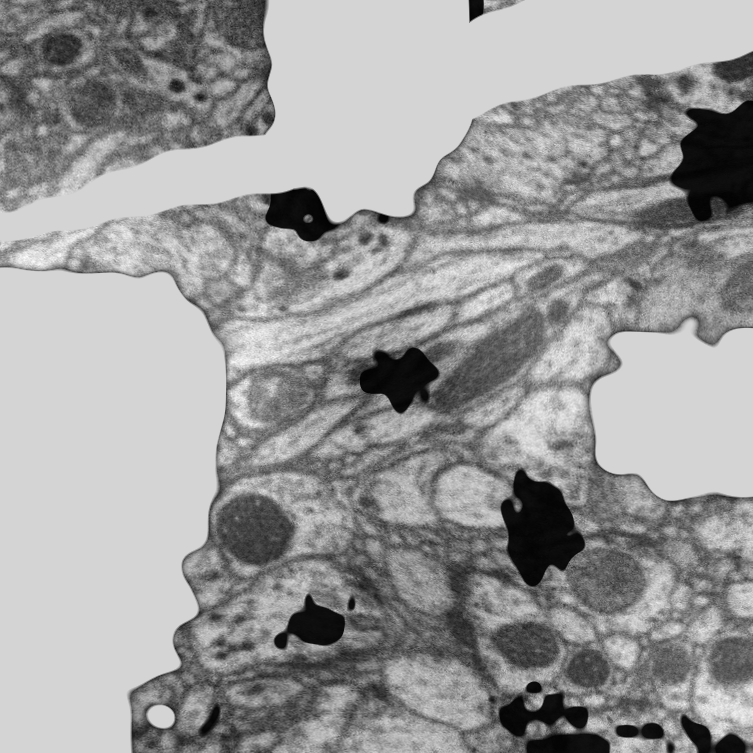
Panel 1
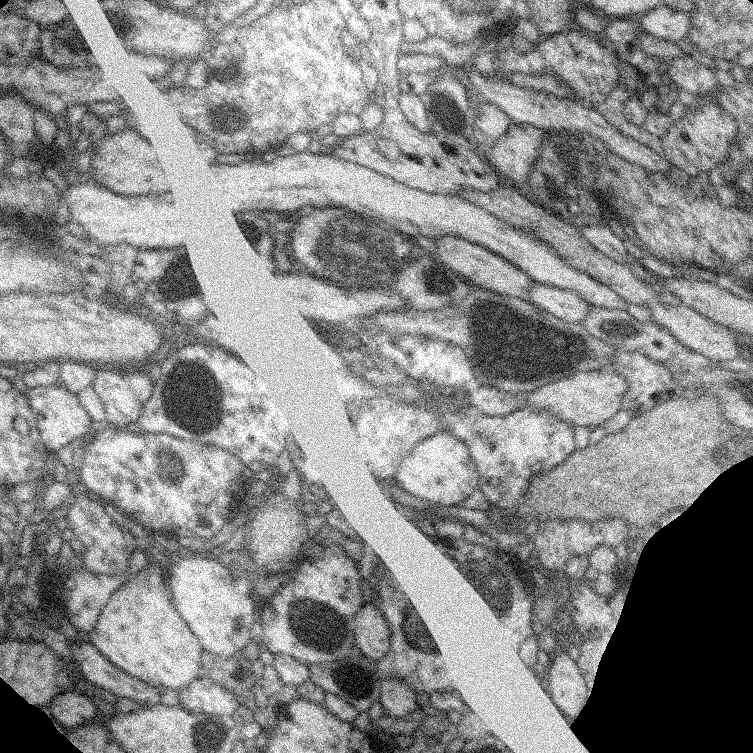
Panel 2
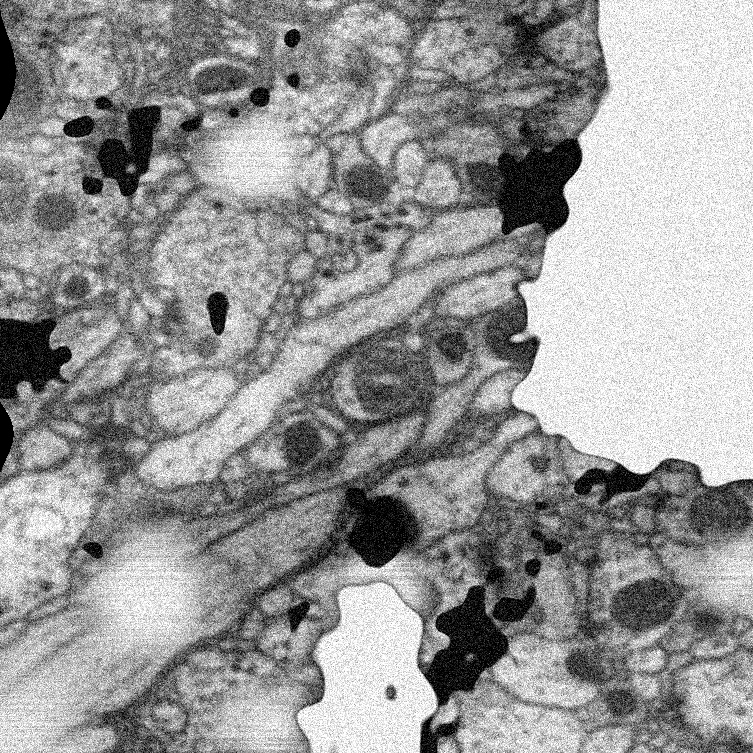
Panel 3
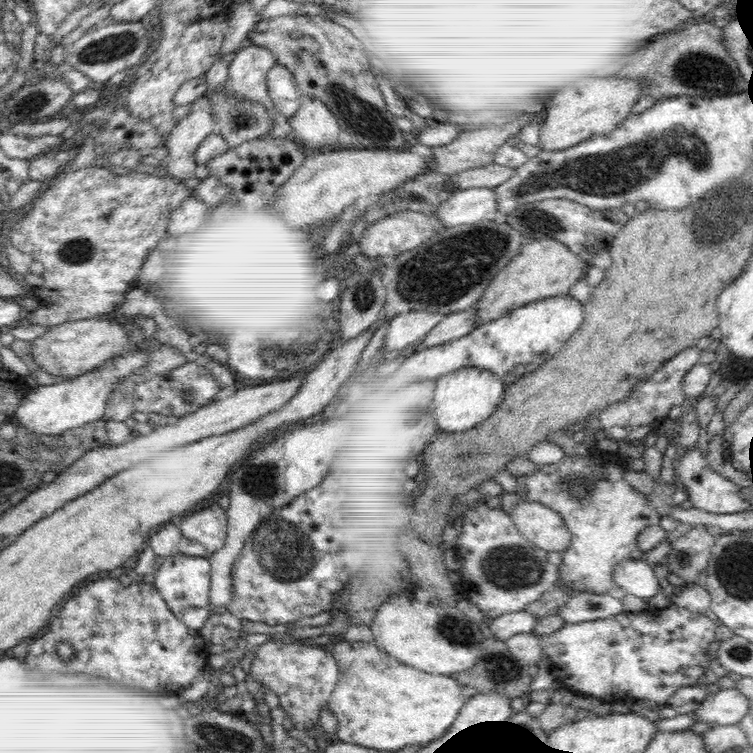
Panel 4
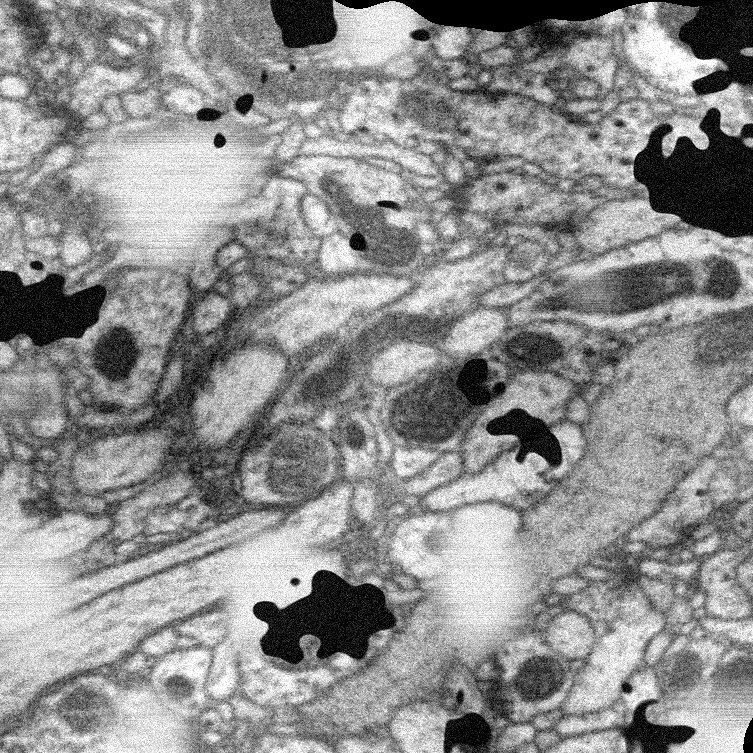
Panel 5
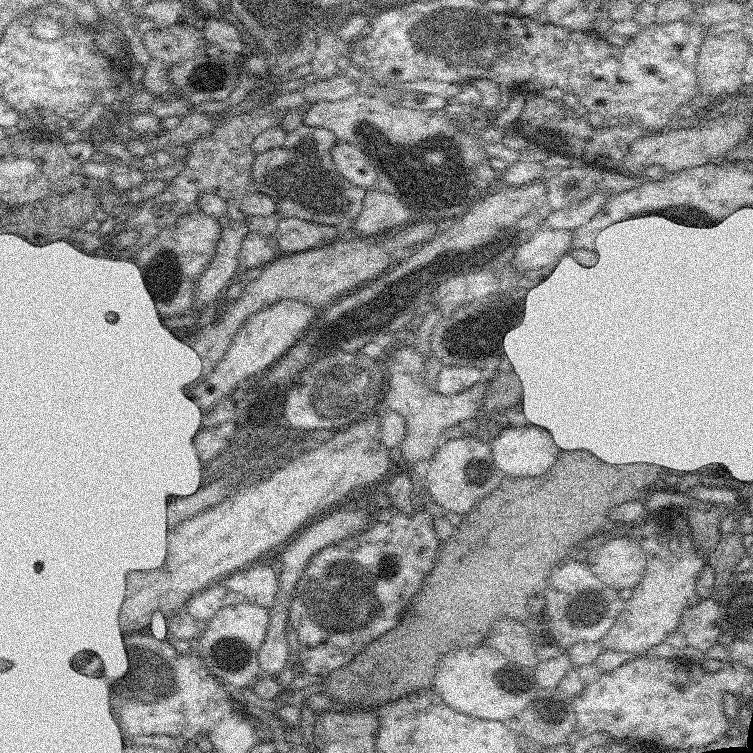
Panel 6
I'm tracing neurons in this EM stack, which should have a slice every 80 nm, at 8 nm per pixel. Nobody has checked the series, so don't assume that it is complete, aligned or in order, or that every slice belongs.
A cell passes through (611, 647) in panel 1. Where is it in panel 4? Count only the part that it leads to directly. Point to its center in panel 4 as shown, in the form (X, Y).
(635, 577)

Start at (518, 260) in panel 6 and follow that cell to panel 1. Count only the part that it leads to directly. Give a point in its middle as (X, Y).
(482, 304)

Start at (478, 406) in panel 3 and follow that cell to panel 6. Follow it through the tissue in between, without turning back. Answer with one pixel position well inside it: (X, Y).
(452, 380)

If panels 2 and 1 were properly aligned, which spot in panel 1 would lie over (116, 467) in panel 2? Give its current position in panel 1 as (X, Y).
(236, 637)

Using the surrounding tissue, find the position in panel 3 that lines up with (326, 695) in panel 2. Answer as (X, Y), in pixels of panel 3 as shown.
(698, 652)

